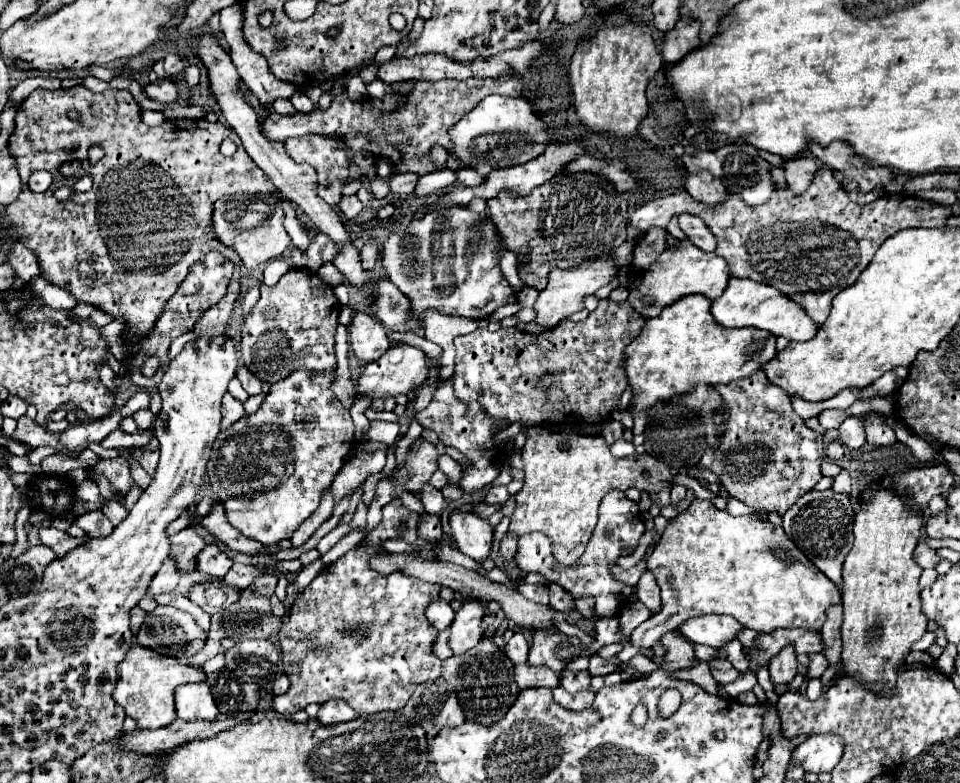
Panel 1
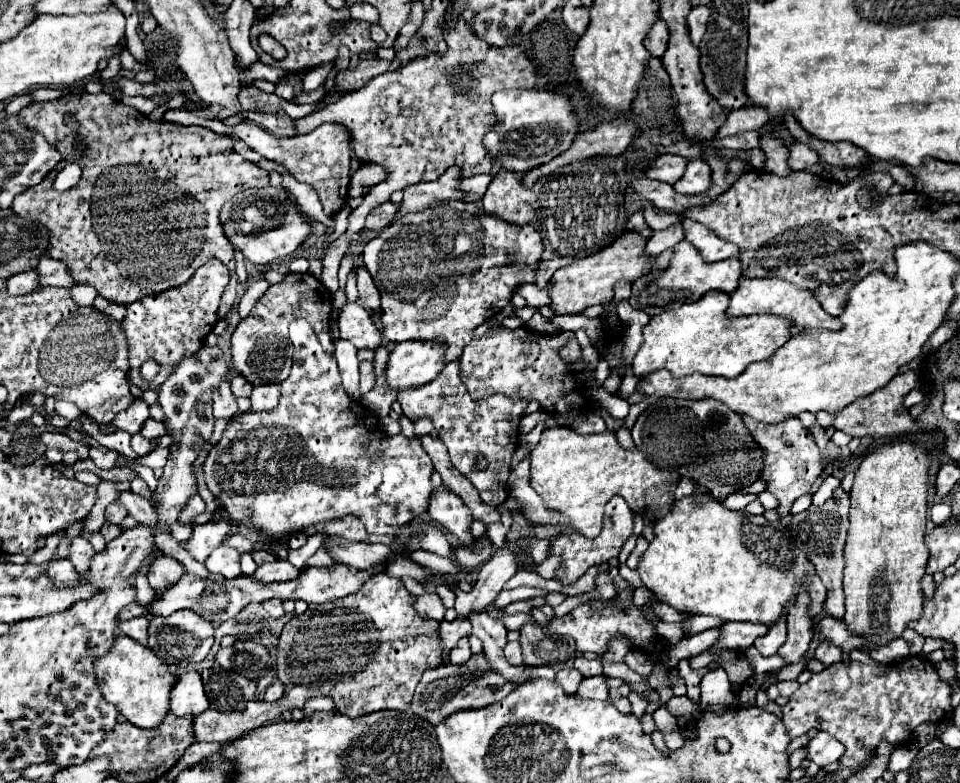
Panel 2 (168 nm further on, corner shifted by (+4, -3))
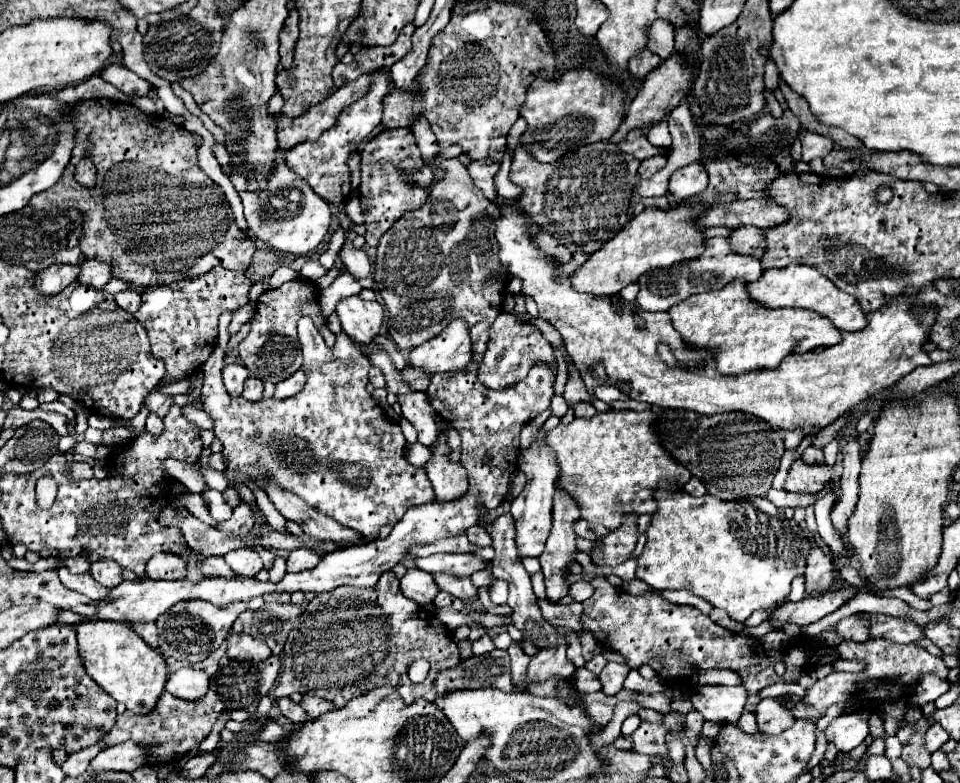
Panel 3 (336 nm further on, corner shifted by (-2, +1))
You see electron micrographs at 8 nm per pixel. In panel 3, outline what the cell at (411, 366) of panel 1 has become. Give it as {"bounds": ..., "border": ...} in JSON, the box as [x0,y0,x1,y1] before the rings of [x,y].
{"bounds":[410,319,472,375],"border":[[[456,319],[438,337],[412,349],[410,365],[434,375],[460,371],[470,363],[470,357],[472,357],[472,341],[468,335],[468,325]]]}

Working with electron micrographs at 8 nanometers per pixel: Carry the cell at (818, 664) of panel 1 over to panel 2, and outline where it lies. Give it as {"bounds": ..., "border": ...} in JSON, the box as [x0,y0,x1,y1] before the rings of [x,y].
{"bounds":[814,641,840,667],"border":[[[824,641],[818,649],[816,649],[816,655],[814,655],[818,661],[822,661],[826,667],[834,665],[836,661],[840,661],[840,647]]]}

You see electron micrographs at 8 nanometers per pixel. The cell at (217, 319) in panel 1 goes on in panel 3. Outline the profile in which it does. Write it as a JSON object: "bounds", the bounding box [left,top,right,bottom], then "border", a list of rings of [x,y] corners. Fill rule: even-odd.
{"bounds":[30,99,256,287],"border":[[[110,99],[80,101],[68,111],[68,117],[80,129],[80,133],[74,137],[72,159],[58,183],[40,195],[34,195],[30,199],[30,207],[76,207],[82,213],[82,237],[78,247],[84,251],[86,259],[112,263],[112,277],[136,287],[156,287],[188,277],[198,277],[216,265],[236,271],[248,269],[256,245],[250,237],[244,237],[238,231],[222,189],[198,167],[194,133],[178,127],[170,119],[164,121],[162,117],[150,117],[132,103],[116,103]],[[88,137],[92,139],[94,147],[86,153],[84,143]],[[86,155],[96,165],[96,187],[84,187],[74,179],[74,169]]]}

